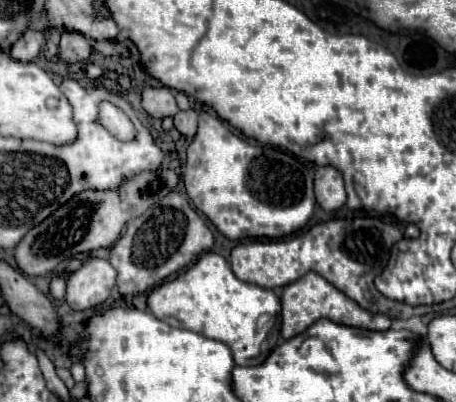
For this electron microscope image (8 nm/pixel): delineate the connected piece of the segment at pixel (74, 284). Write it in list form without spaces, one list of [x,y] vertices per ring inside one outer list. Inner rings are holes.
[[[89,259],[67,281],[65,301],[71,309],[83,311],[101,305],[115,287],[115,269],[107,259]]]

